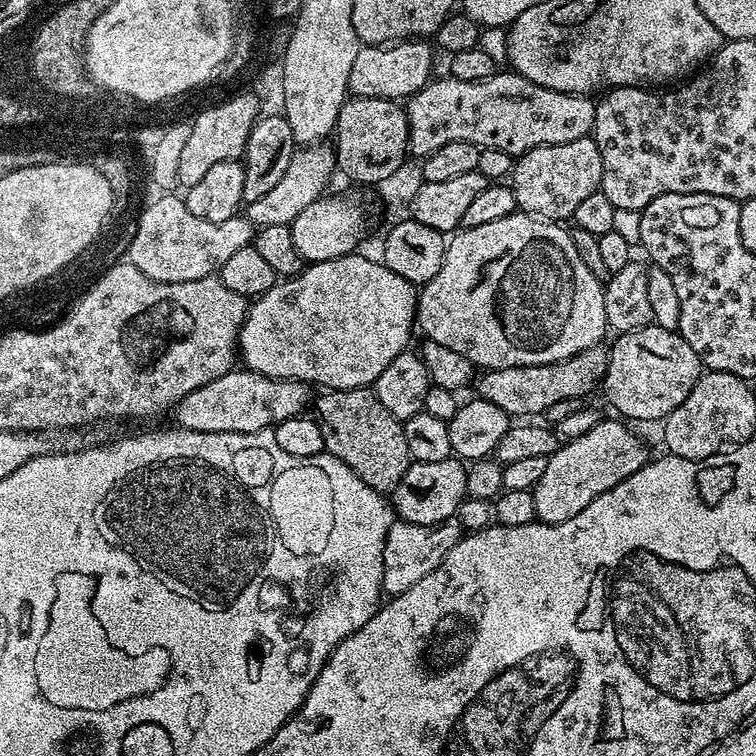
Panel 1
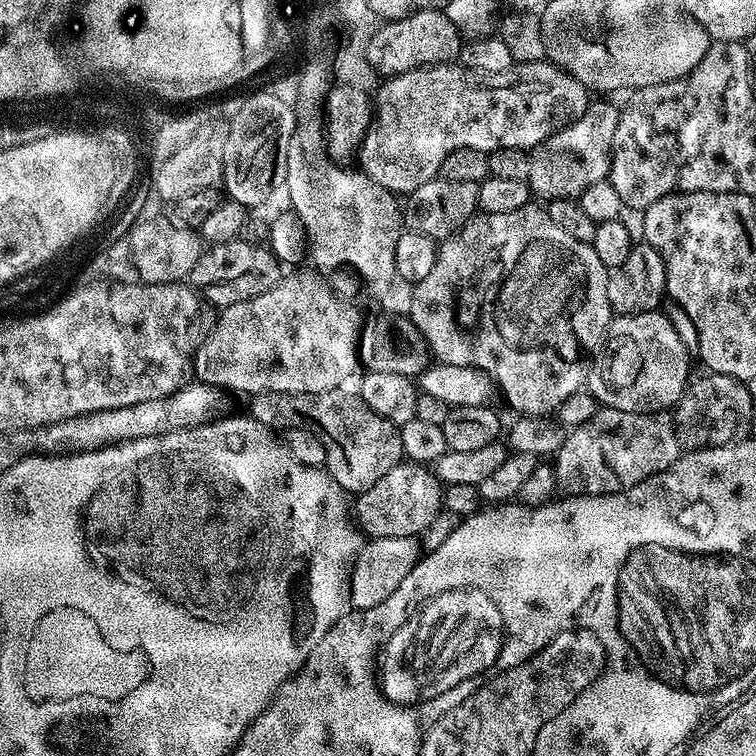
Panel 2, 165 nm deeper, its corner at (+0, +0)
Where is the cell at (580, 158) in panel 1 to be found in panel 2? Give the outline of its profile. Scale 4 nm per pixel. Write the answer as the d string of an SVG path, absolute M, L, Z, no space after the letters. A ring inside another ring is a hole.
M593 99L582 118L531 149L532 162L527 182L529 189L541 196L541 201L579 198L586 186L594 186L594 182L608 179L608 171L612 168L612 147L621 114L621 109L615 108L608 100L611 99Z

